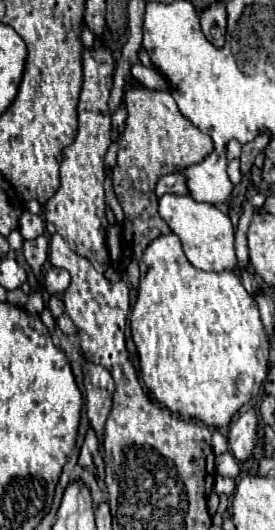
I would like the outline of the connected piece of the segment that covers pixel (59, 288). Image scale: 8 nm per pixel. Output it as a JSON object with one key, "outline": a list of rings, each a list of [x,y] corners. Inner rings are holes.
{"outline":[[[51,268],[47,274],[45,274],[45,280],[43,280],[43,288],[47,290],[49,296],[55,296],[55,294],[63,294],[69,286],[69,272],[63,270],[63,268]]]}

